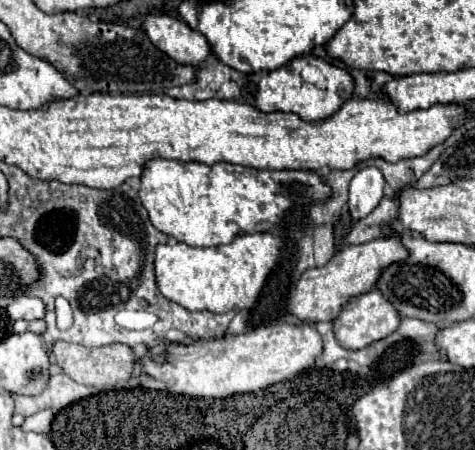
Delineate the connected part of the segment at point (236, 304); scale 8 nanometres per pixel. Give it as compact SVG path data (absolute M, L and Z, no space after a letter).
M270 232L240 234L230 244L192 248L182 242L156 246L156 284L164 298L184 306L186 310L210 310L216 314L228 310L252 308L256 296L260 294L266 276L280 260L280 250L284 240Z

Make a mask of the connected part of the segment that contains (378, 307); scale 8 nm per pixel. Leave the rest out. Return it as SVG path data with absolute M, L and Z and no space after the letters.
M374 288L366 294L358 294L354 298L350 298L338 318L334 320L334 334L336 334L336 340L342 348L346 350L362 350L366 346L370 346L372 342L376 340L382 340L386 338L388 334L392 334L400 324L400 316L398 312L394 312L394 306L388 302L388 300L382 300L382 294Z

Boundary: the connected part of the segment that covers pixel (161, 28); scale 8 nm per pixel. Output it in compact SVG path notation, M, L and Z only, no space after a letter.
M146 14L142 20L142 30L150 42L174 62L198 66L210 54L210 46L204 36L188 28L182 20L166 14Z

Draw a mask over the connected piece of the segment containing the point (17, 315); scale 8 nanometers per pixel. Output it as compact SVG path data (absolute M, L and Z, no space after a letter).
M18 296L14 298L6 308L4 308L6 316L10 320L36 320L36 318L44 318L46 314L46 306L42 304L42 300L32 298L32 296Z

